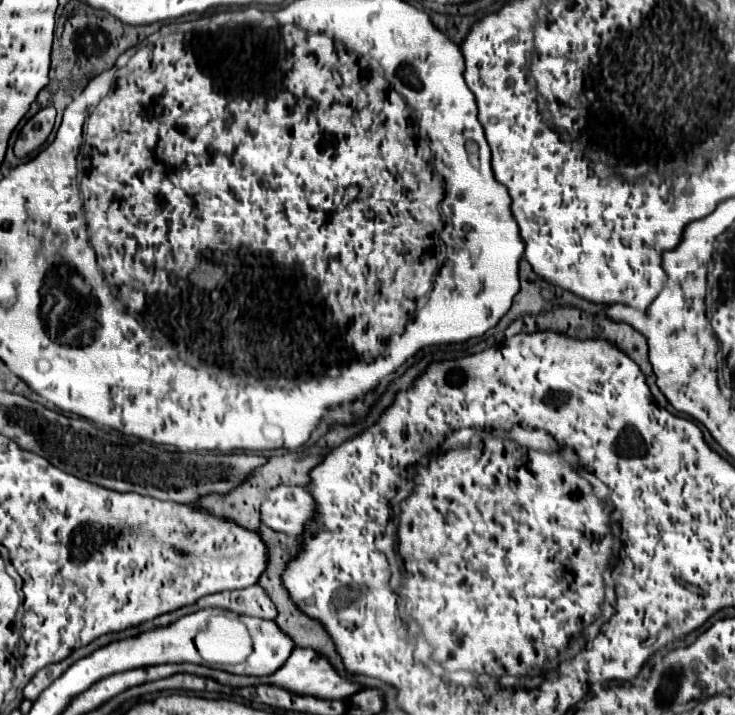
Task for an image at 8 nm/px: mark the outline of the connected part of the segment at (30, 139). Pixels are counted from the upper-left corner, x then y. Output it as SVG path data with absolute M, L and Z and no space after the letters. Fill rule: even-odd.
M52 106L36 112L18 132L18 138L14 144L14 154L18 158L24 158L26 154L38 150L50 136L50 132L54 128L54 118L56 118L56 110Z

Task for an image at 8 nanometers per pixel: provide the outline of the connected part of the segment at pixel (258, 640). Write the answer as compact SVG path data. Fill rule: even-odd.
M252 616L238 618L250 630L250 636L254 640L254 652L246 662L236 666L224 666L224 670L232 674L252 674L252 676L266 676L276 672L294 650L292 640L288 640L288 634L274 620L260 620Z

